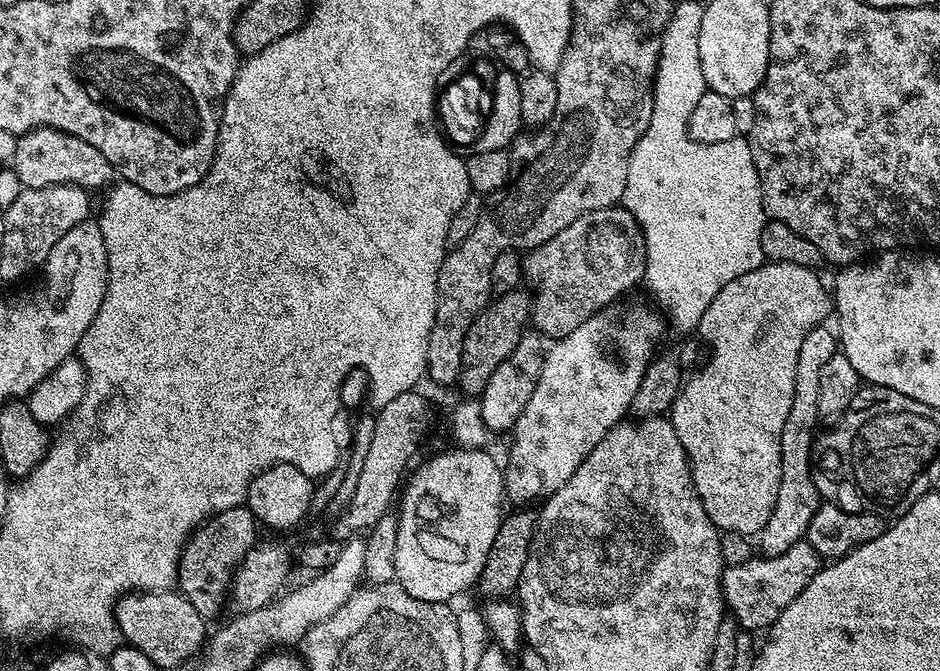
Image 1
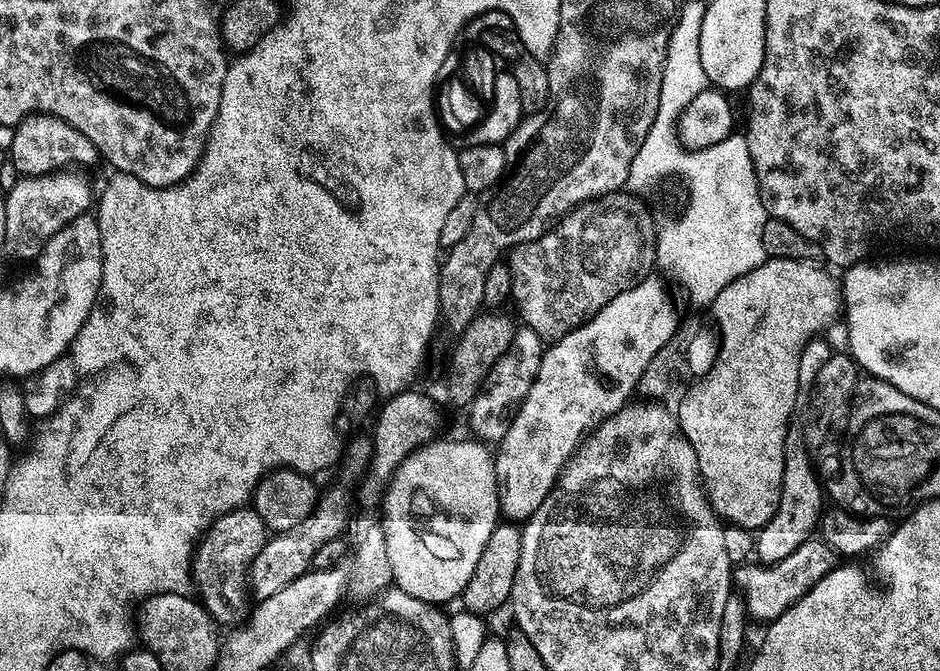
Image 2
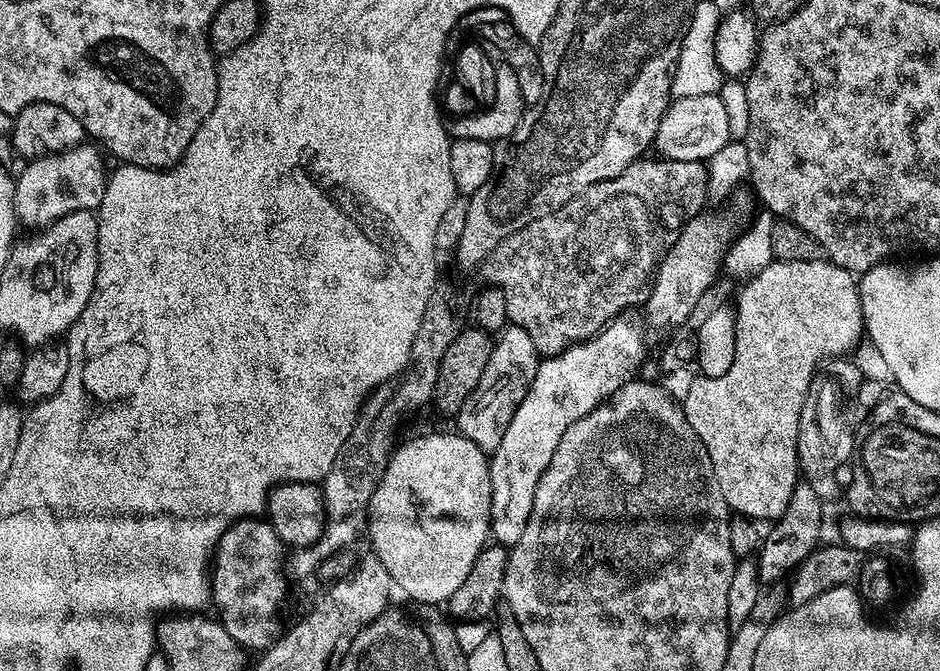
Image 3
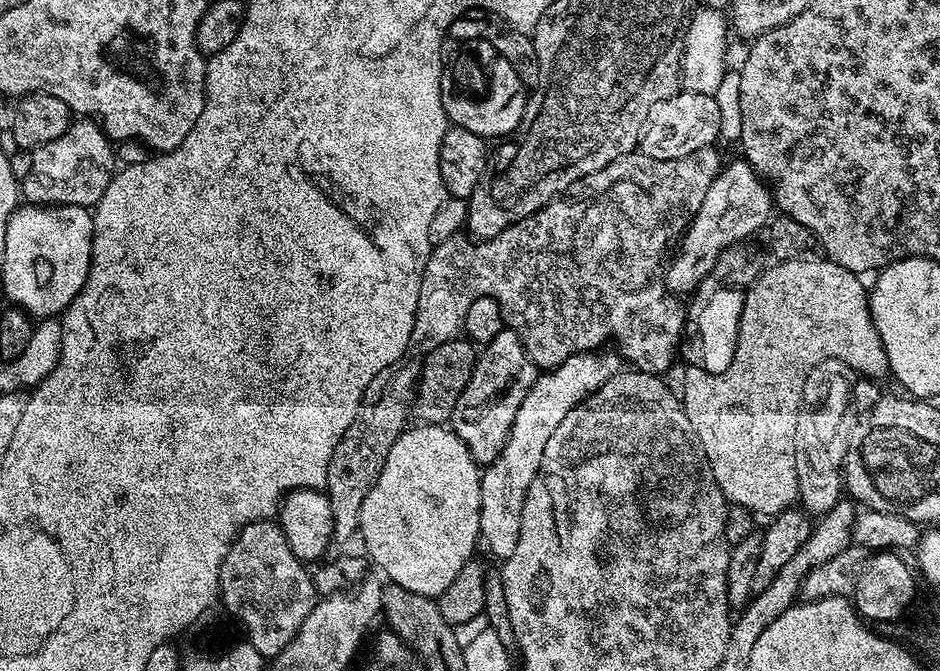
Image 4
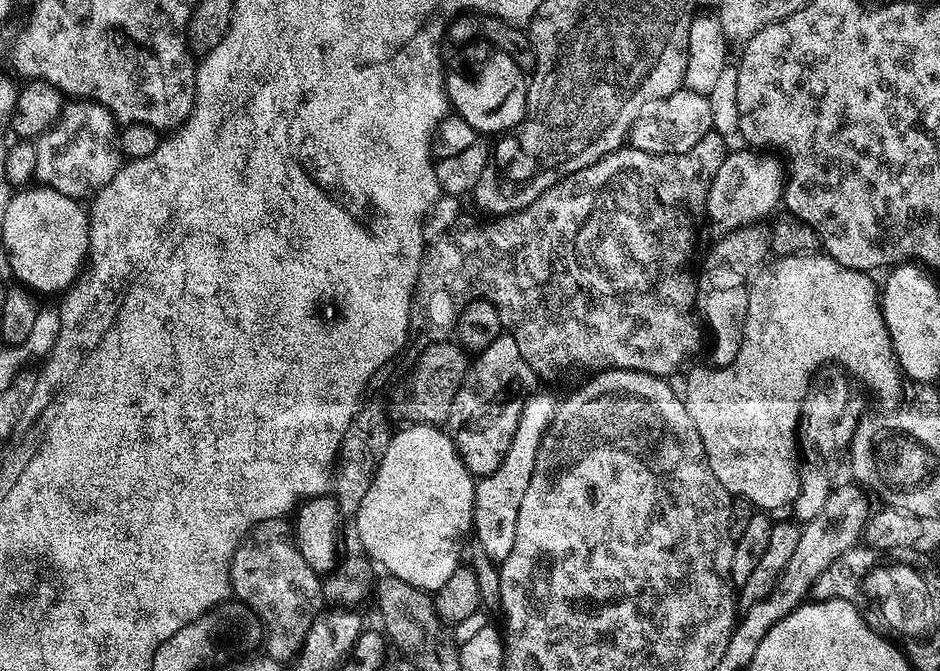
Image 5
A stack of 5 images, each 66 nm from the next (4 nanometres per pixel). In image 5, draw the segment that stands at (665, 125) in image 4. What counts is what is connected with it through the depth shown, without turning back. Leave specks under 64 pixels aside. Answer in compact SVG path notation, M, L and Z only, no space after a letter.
M681 86L666 98L646 102L646 106L642 106L640 117L632 123L631 147L643 152L652 152L655 156L668 156L671 152L682 154L702 142L704 135L714 128L712 104L704 96L707 95L703 91Z

